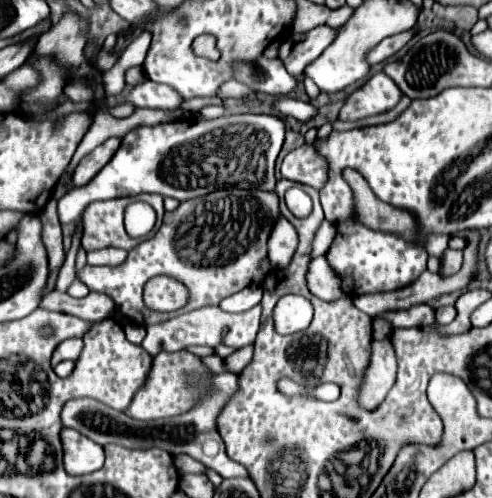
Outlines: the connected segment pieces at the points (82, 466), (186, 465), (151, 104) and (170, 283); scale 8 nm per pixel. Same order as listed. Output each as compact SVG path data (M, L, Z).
M62 428L60 440L64 446L64 468L70 476L86 476L102 468L104 450L78 430Z
M178 454L178 456L172 456L172 460L174 460L174 466L178 468L178 472L180 474L188 474L188 472L194 472L194 474L202 474L206 468L198 462L198 460L194 460L194 458L190 458L190 456L186 456L186 454Z
M152 80L134 86L126 100L140 108L162 108L162 110L174 110L182 104L182 96L178 96L174 88L168 88L168 84L154 84Z
M154 276L146 282L144 304L158 312L174 312L186 304L186 288L170 276Z

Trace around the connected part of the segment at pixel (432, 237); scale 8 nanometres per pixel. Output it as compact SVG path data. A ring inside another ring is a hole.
M428 234L424 246L430 256L442 256L442 252L448 248L448 240L450 240L450 236L446 236L446 234Z

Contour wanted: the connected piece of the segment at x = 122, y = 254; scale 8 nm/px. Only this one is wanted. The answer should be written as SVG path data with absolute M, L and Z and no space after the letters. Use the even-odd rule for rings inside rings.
M104 248L96 252L88 252L88 264L92 266L118 266L126 260L128 252L122 248Z

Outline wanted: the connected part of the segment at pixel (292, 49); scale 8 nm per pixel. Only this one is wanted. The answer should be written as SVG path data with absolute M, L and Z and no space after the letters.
M318 26L306 34L292 34L282 42L278 58L294 78L300 78L304 74L304 68L316 60L328 44L332 44L334 36L336 30L330 26Z

